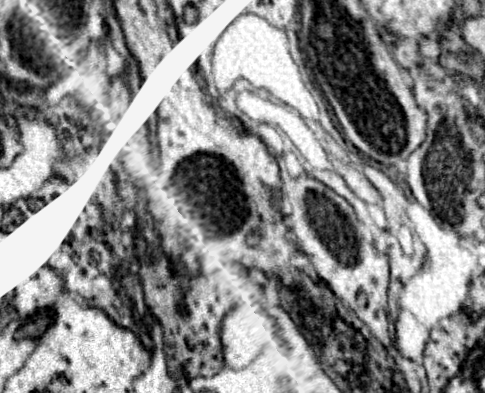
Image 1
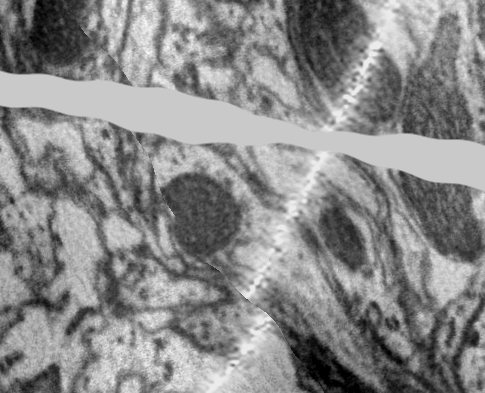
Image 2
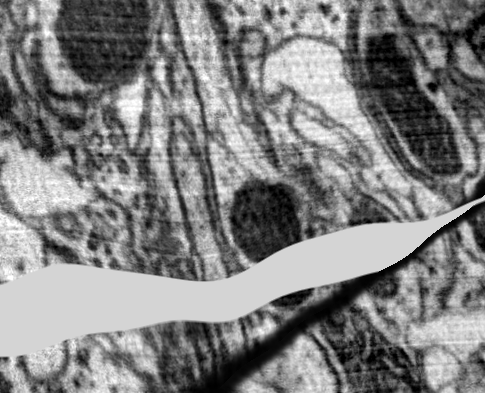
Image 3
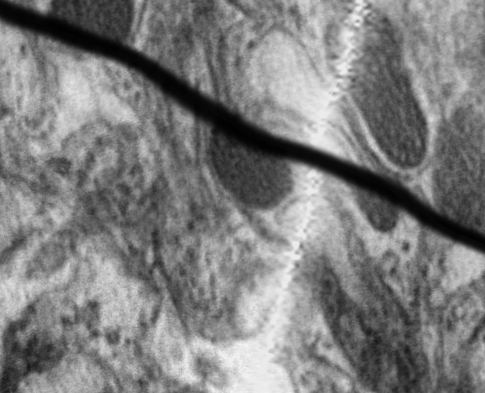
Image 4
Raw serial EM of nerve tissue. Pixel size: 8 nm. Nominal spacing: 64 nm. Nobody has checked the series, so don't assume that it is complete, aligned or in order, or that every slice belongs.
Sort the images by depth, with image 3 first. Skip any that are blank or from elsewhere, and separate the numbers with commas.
3, 1, 4, 2

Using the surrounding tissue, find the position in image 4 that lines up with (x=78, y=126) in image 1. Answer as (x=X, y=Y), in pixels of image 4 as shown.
(x=116, y=79)

